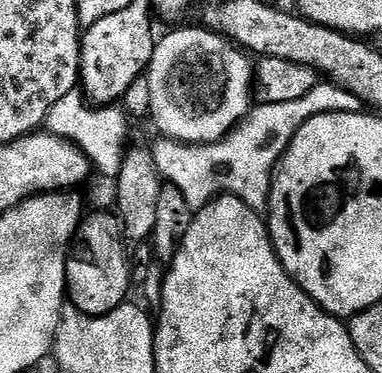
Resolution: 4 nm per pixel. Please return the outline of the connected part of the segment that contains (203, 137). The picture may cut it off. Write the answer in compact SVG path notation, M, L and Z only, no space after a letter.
M178 28L162 36L145 75L151 87L149 119L154 120L163 137L185 144L215 144L223 140L252 107L251 57L237 44L208 28Z

